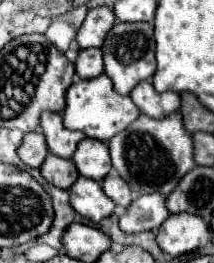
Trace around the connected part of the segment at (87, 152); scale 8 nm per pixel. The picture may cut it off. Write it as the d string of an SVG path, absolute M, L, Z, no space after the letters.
M83 139L73 155L73 161L83 177L103 181L111 169L109 147L97 139Z

